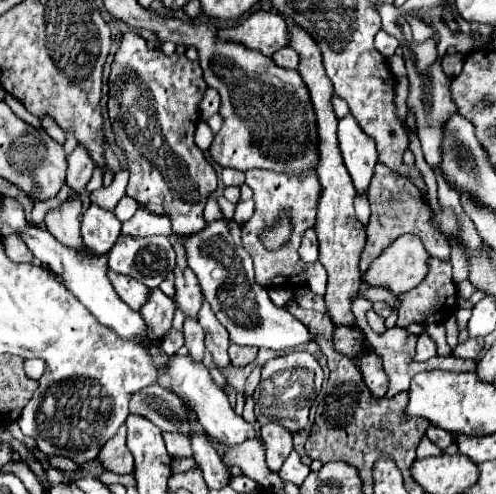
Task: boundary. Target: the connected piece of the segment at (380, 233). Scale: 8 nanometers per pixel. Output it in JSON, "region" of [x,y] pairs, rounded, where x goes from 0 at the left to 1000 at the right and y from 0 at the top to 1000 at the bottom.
{"region":[[[770,332],[758,336],[758,352],[742,385],[742,409],[750,421],[750,437],[738,457],[738,502],[726,522],[726,551],[734,551],[738,538],[746,538],[746,530],[762,514],[770,514],[770,506],[786,498],[810,474],[839,474],[855,490],[855,502],[867,518],[887,522],[895,530],[907,526],[907,498],[903,490],[891,490],[883,474],[875,474],[875,457],[867,457],[867,433],[859,433],[859,417],[843,409],[843,393],[851,389],[823,360],[810,360],[802,348],[778,344],[778,336]]]}

